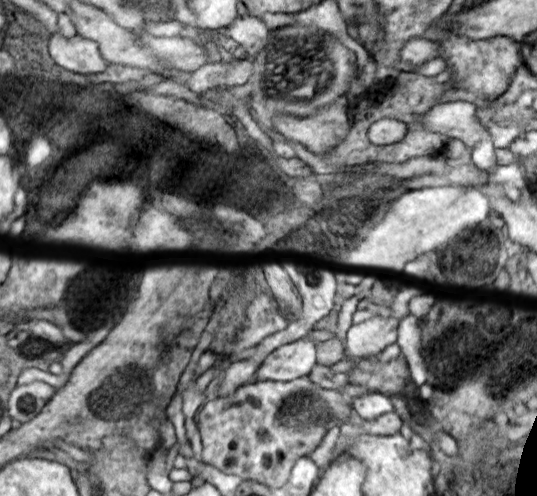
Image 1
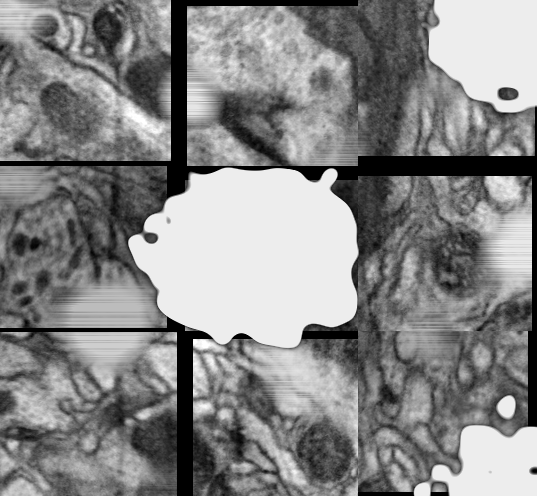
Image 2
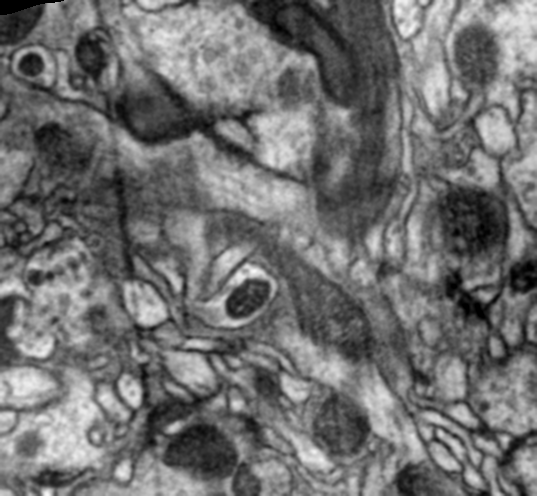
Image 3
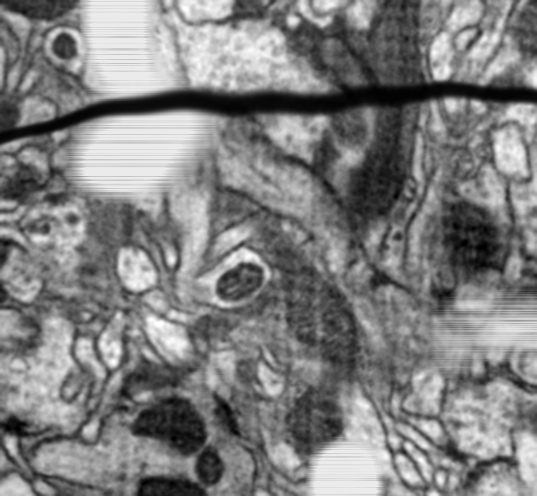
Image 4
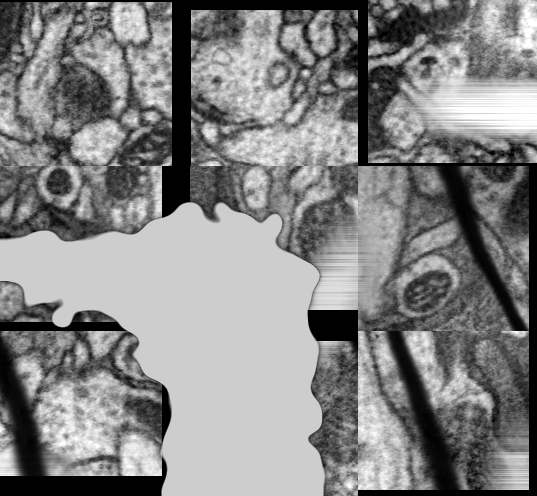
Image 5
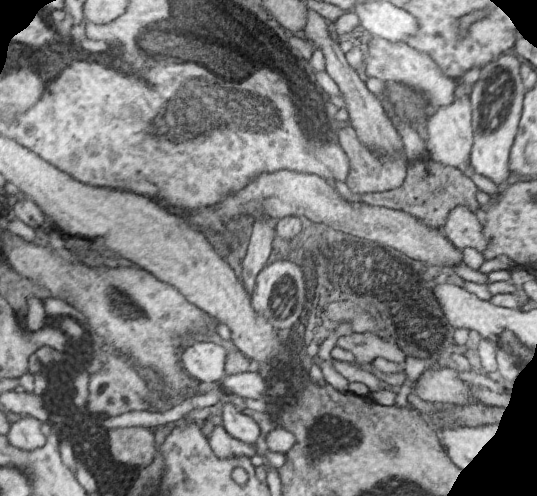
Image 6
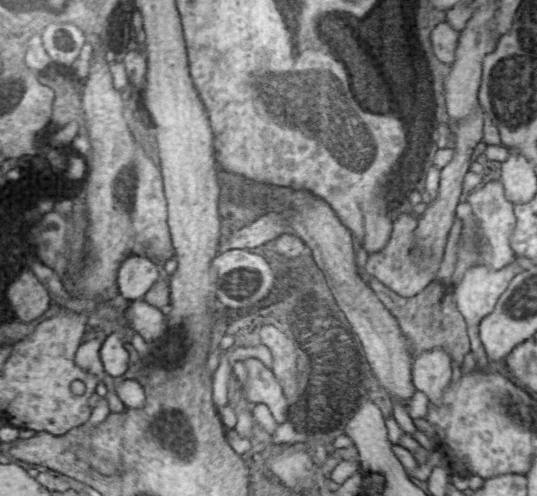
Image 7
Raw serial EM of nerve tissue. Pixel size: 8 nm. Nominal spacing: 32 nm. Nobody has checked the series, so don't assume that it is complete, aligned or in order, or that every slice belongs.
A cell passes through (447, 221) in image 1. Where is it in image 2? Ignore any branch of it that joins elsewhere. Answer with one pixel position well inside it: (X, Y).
(352, 404)

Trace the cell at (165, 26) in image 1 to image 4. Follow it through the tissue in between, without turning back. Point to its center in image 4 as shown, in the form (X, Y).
(479, 107)

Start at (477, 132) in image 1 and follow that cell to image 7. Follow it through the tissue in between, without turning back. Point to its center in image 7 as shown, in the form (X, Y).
(432, 373)

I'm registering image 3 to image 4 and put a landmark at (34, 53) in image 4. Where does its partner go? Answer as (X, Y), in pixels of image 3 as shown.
(4, 77)

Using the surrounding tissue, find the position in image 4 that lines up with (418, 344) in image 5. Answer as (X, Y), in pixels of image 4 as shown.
(270, 44)

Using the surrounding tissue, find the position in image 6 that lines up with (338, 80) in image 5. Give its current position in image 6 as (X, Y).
(281, 447)

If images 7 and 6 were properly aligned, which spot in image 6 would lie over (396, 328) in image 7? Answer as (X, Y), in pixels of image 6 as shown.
(410, 216)

